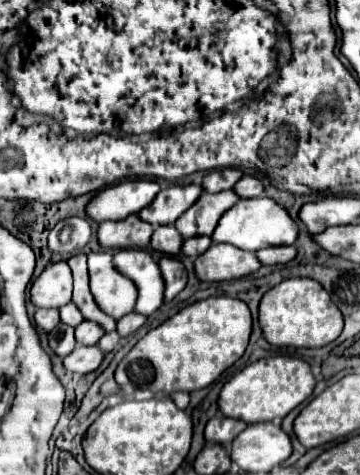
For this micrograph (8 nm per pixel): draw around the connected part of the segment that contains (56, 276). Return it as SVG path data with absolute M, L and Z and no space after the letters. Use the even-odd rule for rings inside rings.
M66 261L48 265L32 283L32 303L36 307L62 307L72 299L72 271Z

